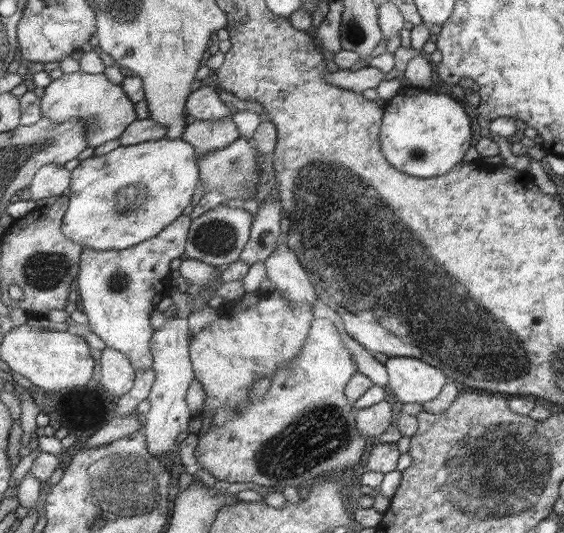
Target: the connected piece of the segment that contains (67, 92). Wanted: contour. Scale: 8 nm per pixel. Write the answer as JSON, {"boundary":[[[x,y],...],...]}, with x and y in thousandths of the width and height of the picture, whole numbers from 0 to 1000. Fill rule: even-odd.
{"boundary":[[[144,129],[138,135],[113,139],[82,165],[74,195],[78,220],[101,231],[119,231],[131,220],[145,223],[158,255],[158,278],[165,280],[213,259],[229,235],[243,227],[239,193],[216,159],[190,152],[186,137],[161,139]]]}

